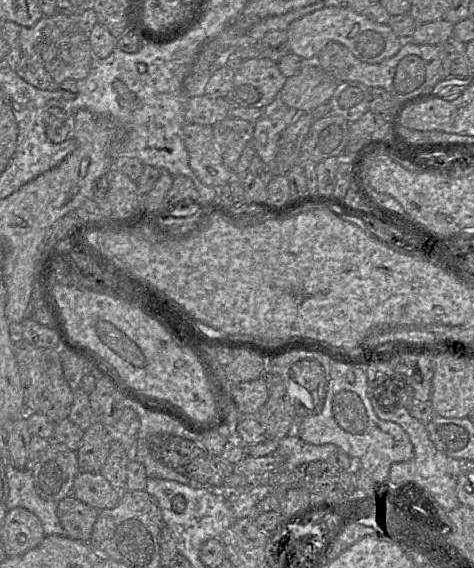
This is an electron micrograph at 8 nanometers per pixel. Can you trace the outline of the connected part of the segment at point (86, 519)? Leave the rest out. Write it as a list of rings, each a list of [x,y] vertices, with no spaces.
[[[72,494],[58,502],[57,516],[65,532],[65,536],[82,542],[91,538],[99,510],[91,507]]]

